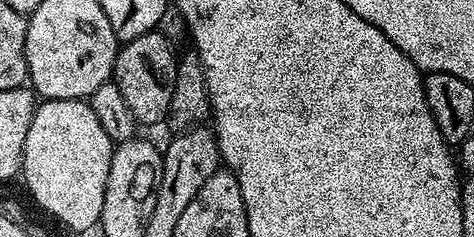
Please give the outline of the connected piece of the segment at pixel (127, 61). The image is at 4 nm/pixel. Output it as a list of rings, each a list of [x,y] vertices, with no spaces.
[[[156,30],[126,41],[115,59],[113,81],[120,88],[129,110],[140,125],[166,121],[171,110],[173,82],[177,82],[179,56],[175,48]]]

